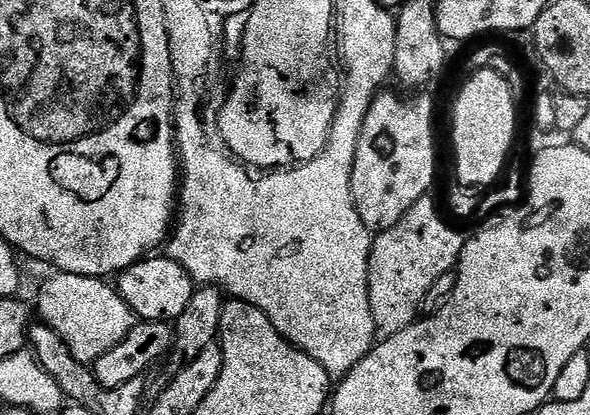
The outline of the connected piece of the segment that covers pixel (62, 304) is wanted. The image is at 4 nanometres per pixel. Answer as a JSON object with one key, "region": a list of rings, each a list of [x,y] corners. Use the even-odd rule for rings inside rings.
{"region":[[[58,271],[41,288],[37,304],[42,308],[40,319],[69,344],[74,358],[85,365],[92,365],[111,346],[119,346],[133,329],[135,317],[131,306],[108,279],[95,276],[80,276]]]}

